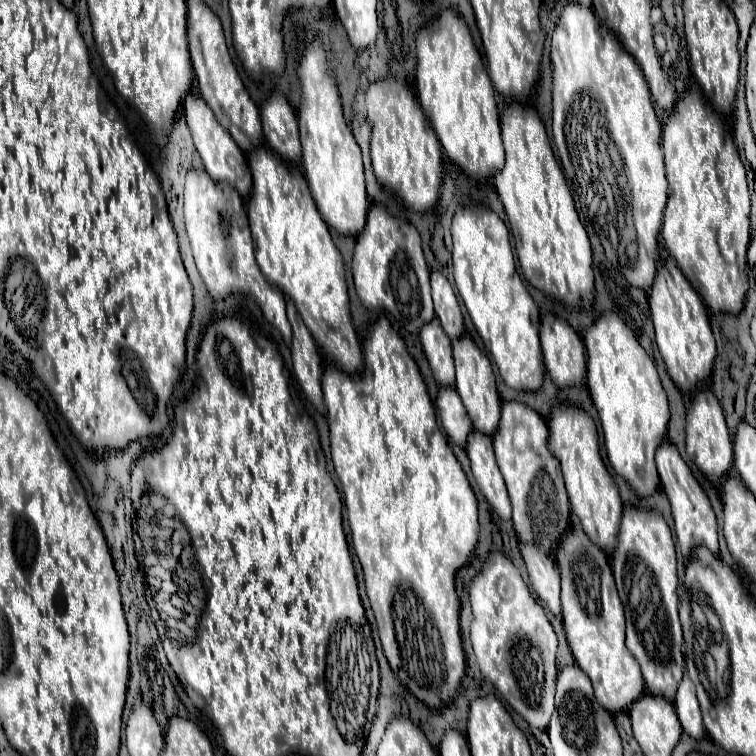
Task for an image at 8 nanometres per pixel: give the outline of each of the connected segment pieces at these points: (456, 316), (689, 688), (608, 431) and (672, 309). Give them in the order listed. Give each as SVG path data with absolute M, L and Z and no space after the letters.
M432 273L430 281L432 281L432 299L434 299L436 317L440 319L450 339L456 339L458 335L464 333L464 325L462 325L462 313L454 289L442 273Z
M684 671L684 679L676 691L676 699L674 699L674 707L678 713L678 719L682 723L682 729L694 737L694 739L702 739L706 735L704 723L702 723L702 713L700 713L700 705L696 699L696 689L694 683L688 675L688 671Z
M612 311L600 315L598 321L588 327L584 345L588 355L586 383L600 415L608 461L640 497L646 497L660 485L654 451L664 441L666 423L670 419L666 393L654 361L646 355L632 329Z
M664 257L660 261L650 291L650 315L656 331L656 345L660 349L660 355L668 367L672 381L682 391L690 391L696 383L704 381L710 375L716 357L716 343L710 331L708 313L702 299L698 297L698 293L694 291L694 287L684 277L684 273L672 257Z

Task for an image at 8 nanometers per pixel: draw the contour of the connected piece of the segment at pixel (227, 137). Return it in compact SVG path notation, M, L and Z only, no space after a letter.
M188 93L184 99L184 117L188 123L188 129L192 133L194 145L204 161L204 167L208 171L208 175L214 181L220 183L230 183L242 197L248 197L252 191L252 179L250 179L250 169L246 163L246 157L242 153L242 149L234 143L232 135L218 123L214 111L206 105L206 101L202 99L200 93Z

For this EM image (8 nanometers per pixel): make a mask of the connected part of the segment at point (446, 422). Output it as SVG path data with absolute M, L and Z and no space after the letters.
M440 387L436 405L448 437L464 447L466 437L472 431L472 423L470 423L470 415L466 415L466 407L462 405L462 399L458 399L458 391L454 391L454 387Z

